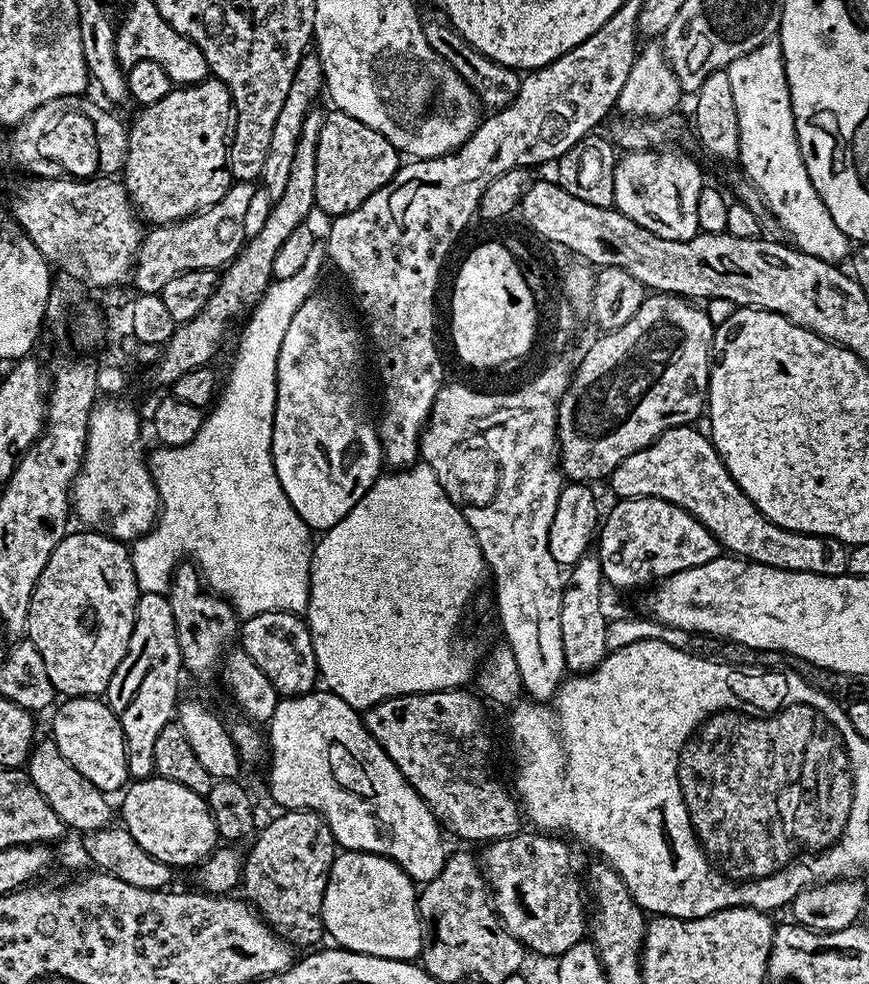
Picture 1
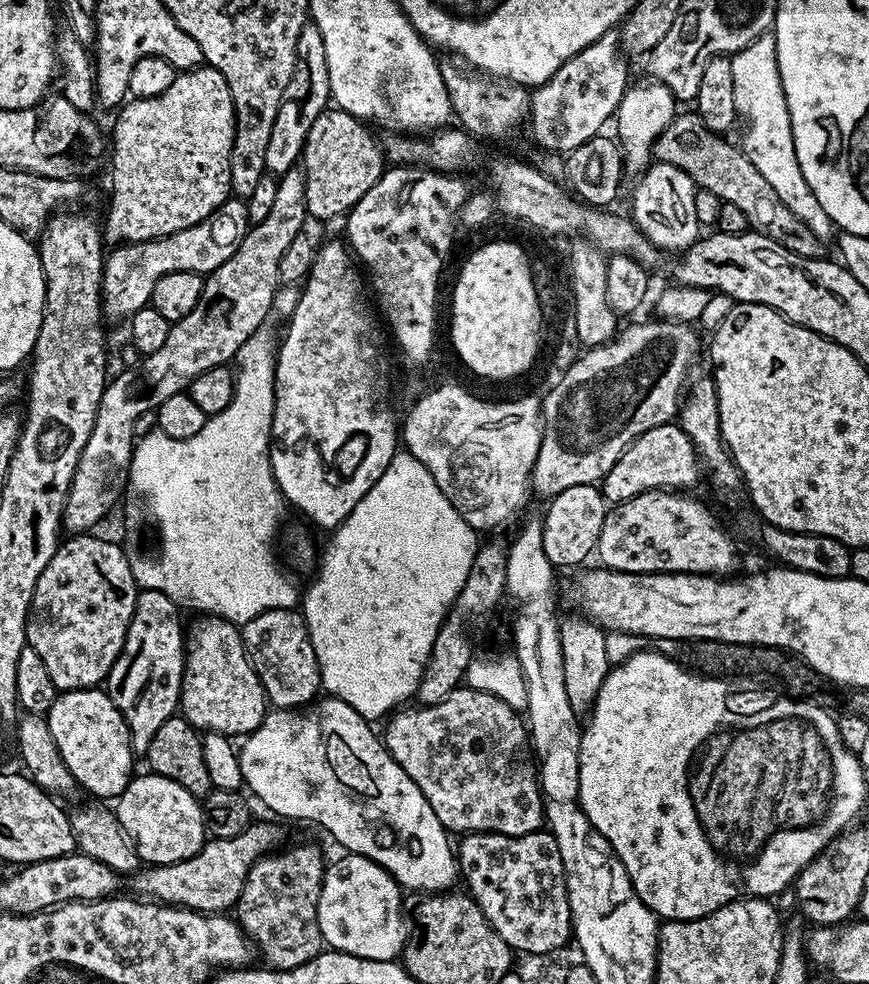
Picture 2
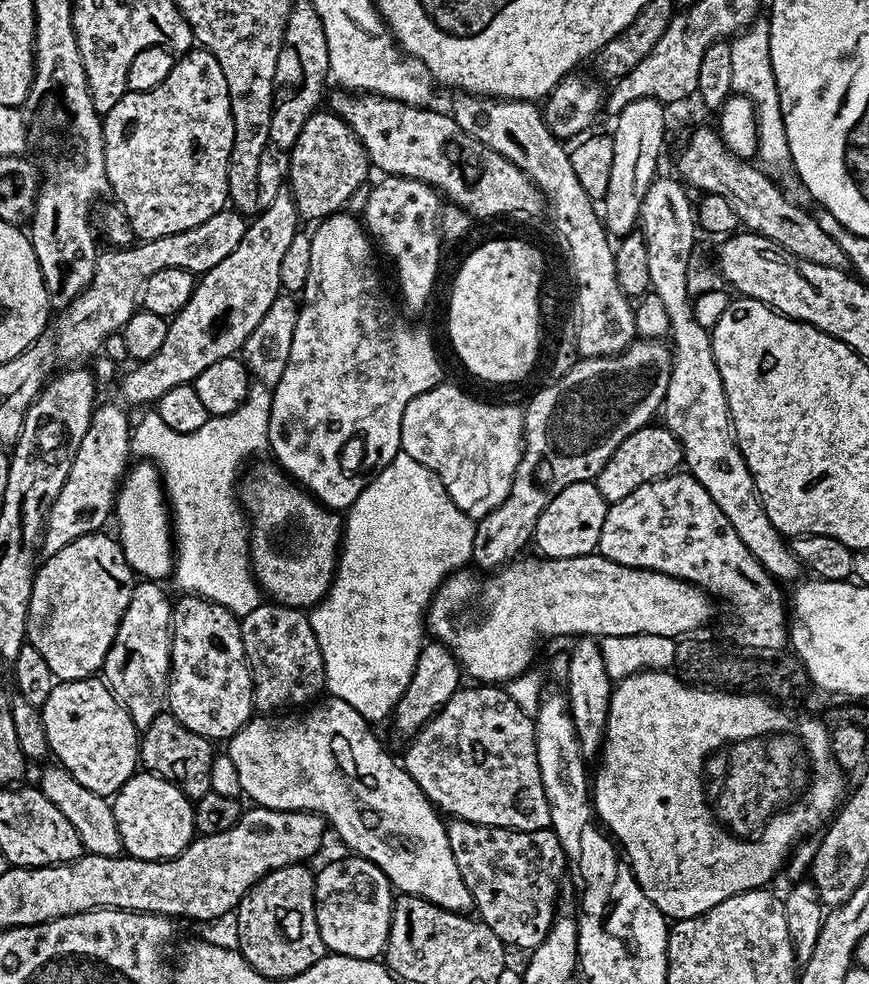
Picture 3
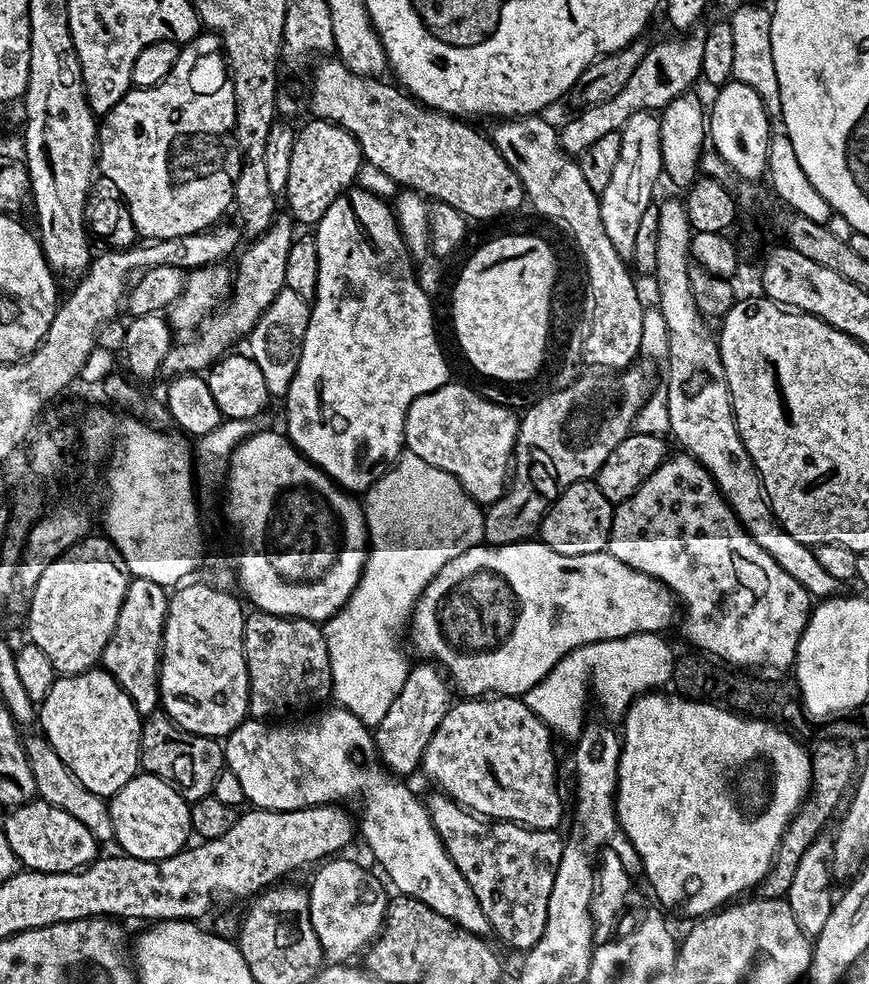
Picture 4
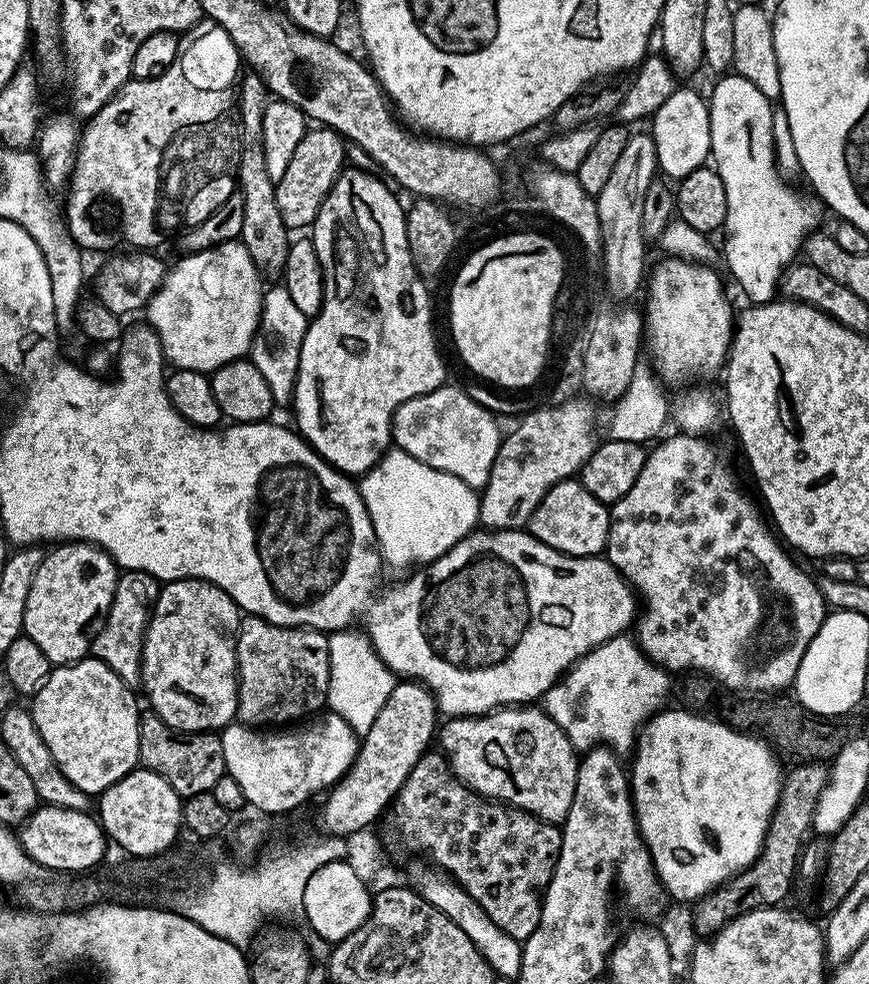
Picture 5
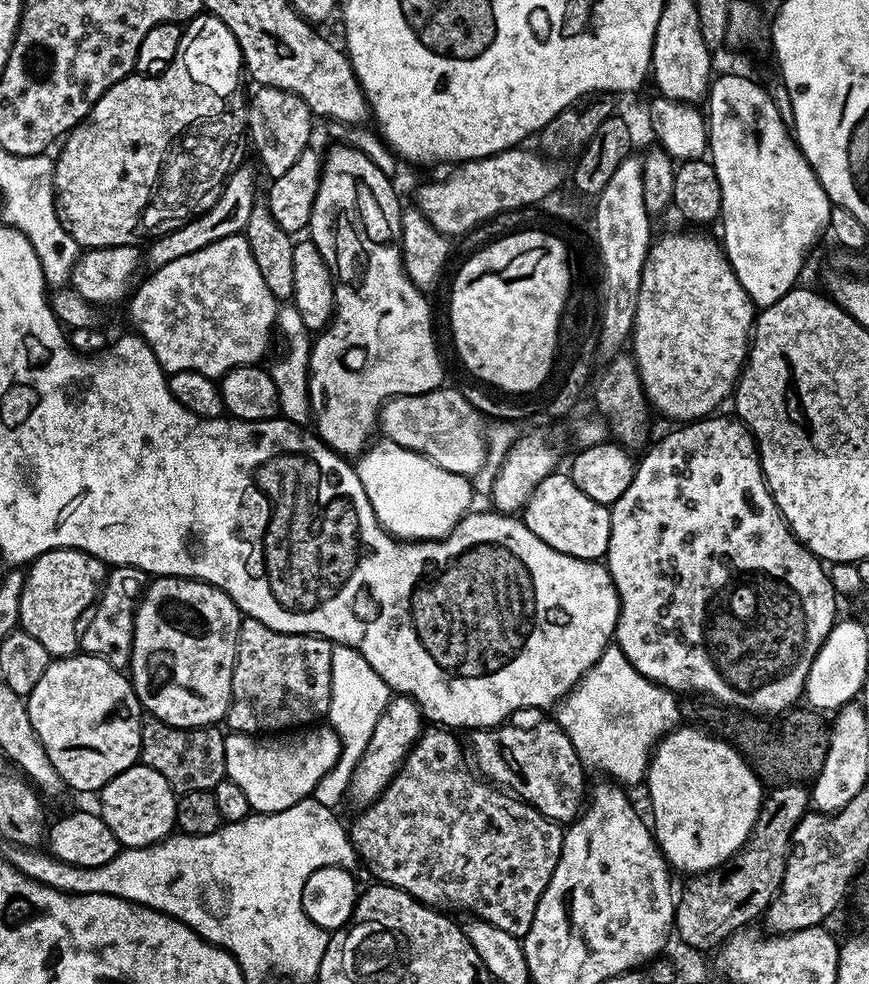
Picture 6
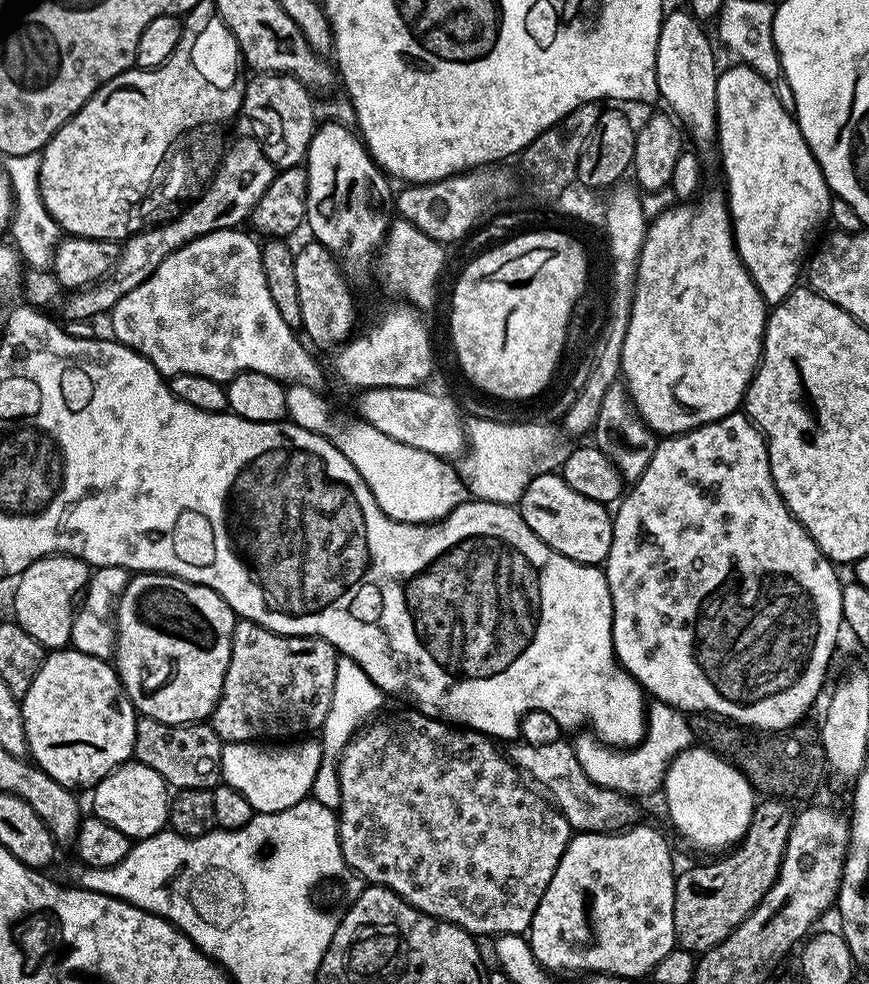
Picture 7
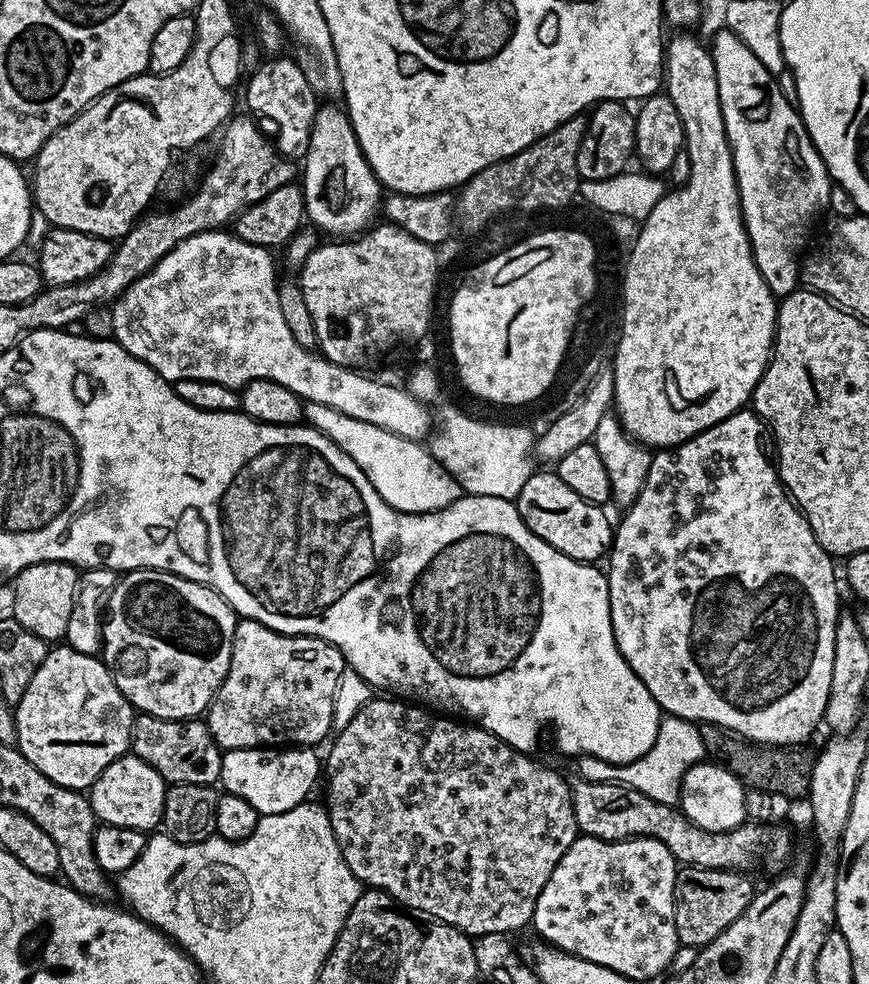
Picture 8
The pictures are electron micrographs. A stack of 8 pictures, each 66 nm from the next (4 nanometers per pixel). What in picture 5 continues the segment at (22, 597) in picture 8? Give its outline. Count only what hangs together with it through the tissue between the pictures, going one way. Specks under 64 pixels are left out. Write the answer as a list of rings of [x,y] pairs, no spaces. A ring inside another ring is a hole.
[[[64,542],[53,548],[56,549],[53,552],[49,551],[38,566],[38,574],[34,574],[30,595],[26,598],[24,635],[29,636],[37,644],[38,650],[42,650],[42,654],[46,654],[46,658],[53,666],[76,664],[89,655],[90,629],[107,612],[110,602],[114,598],[118,565],[108,553],[97,548],[95,544]]]

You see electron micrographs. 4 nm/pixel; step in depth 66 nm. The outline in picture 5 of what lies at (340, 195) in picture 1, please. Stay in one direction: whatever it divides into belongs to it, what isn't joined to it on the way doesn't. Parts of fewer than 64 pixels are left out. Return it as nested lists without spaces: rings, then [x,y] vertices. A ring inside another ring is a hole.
[[[323,126],[313,129],[313,132],[312,129],[305,131],[302,142],[298,142],[298,150],[294,150],[294,158],[290,158],[290,166],[286,166],[286,174],[276,181],[278,214],[282,214],[282,222],[290,230],[311,229],[326,194],[330,194],[332,183],[346,167],[345,141],[340,133]]]

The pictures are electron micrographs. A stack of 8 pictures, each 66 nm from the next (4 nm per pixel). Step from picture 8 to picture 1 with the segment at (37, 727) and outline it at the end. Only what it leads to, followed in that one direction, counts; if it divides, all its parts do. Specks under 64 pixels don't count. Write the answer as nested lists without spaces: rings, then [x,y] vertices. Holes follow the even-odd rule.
[[[73,696],[63,702],[65,704],[60,709],[55,709],[56,717],[52,720],[50,732],[62,758],[66,758],[66,762],[70,762],[70,766],[74,766],[82,778],[90,778],[100,792],[119,793],[129,783],[130,777],[124,735],[118,718],[103,699],[95,696]]]

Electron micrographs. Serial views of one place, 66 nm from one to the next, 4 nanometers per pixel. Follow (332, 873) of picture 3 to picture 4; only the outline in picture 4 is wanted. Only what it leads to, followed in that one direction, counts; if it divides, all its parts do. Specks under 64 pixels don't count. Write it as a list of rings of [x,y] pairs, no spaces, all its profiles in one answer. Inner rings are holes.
[[[344,858],[329,859],[315,869],[316,877],[307,889],[307,894],[314,932],[324,948],[325,957],[336,956],[332,958],[344,962],[349,959],[347,956],[354,955],[360,947],[363,949],[375,941],[384,923],[390,896],[384,893],[379,875],[371,876],[362,865],[340,859]]]

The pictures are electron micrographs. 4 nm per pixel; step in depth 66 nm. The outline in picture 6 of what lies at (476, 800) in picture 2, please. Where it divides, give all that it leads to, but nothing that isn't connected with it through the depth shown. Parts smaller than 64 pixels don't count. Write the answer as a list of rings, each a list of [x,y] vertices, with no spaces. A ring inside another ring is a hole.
[[[505,722],[498,728],[473,731],[471,736],[471,755],[481,777],[524,803],[533,804],[548,820],[567,826],[579,817],[586,804],[586,769],[559,724],[549,722],[537,728],[519,728],[516,722]]]

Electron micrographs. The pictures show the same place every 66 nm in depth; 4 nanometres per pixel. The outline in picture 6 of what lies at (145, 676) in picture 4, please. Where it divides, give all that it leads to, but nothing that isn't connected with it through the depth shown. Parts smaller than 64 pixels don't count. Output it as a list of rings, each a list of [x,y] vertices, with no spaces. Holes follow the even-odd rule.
[[[121,564],[113,567],[107,573],[104,587],[101,588],[100,595],[80,633],[80,648],[87,655],[102,658],[106,662],[110,662],[110,666],[121,670],[127,669],[131,665],[136,606],[149,583],[149,573],[134,566]]]

